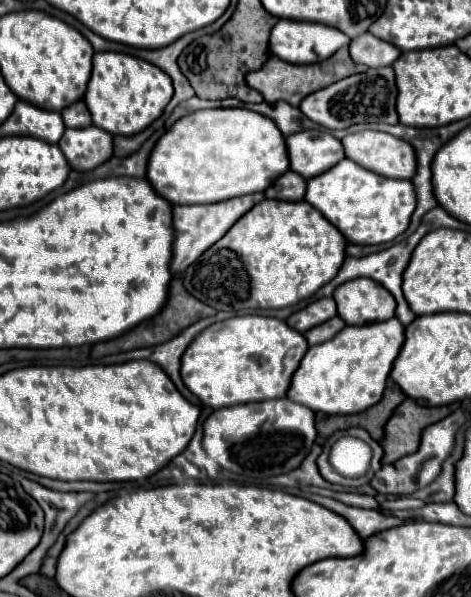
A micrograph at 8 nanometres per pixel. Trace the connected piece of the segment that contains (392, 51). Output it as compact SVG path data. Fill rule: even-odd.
M365 33L349 43L349 55L355 63L367 67L387 67L393 65L393 61L401 55L401 51L387 41L375 39L375 35Z

